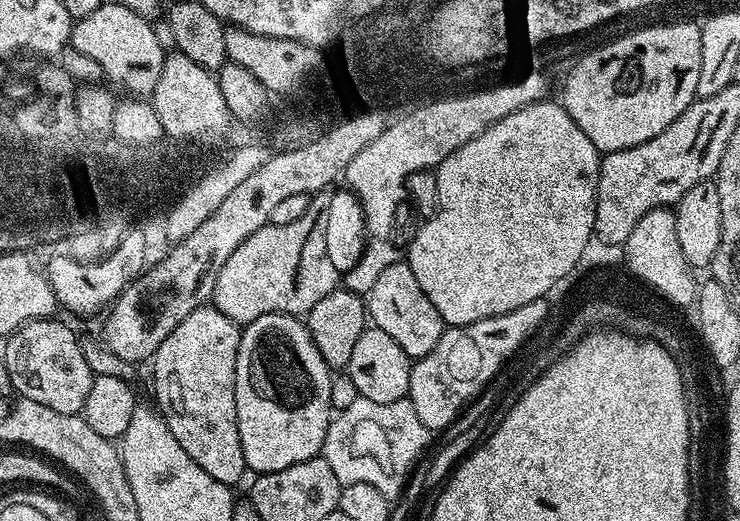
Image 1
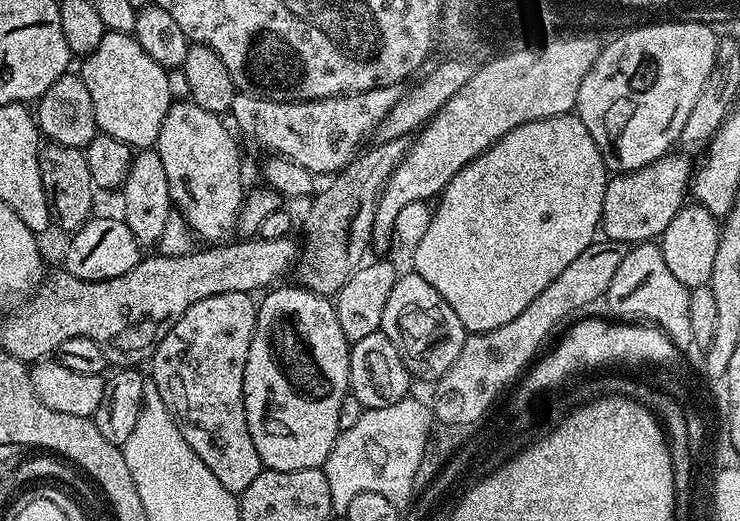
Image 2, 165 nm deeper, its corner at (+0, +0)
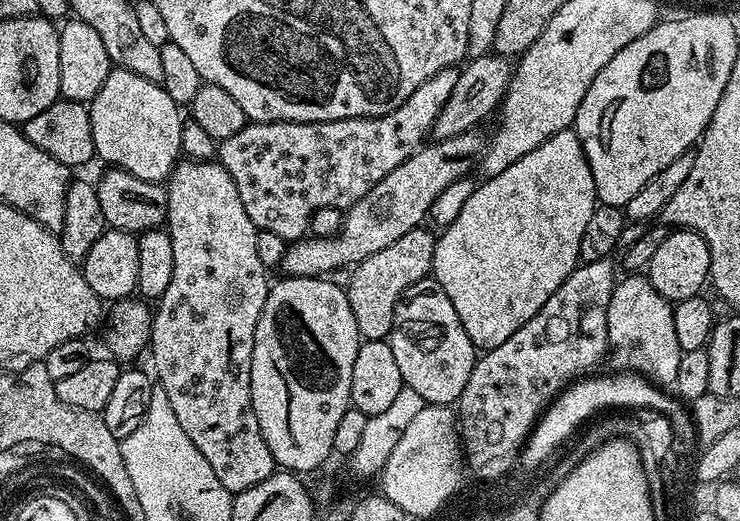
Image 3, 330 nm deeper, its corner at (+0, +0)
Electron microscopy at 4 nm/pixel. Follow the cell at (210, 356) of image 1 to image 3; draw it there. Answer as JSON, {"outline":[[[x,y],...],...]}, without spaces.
{"outline":[[[181,159],[172,170],[172,175],[166,181],[168,190],[168,219],[166,231],[173,243],[174,250],[174,274],[170,278],[170,286],[166,286],[166,294],[162,294],[154,308],[152,318],[152,338],[150,341],[150,356],[152,352],[152,368],[155,379],[166,390],[170,397],[170,407],[178,418],[182,430],[190,437],[190,442],[202,450],[202,458],[210,462],[210,470],[214,470],[218,482],[233,494],[242,490],[250,490],[250,486],[258,486],[258,482],[266,482],[273,472],[277,471],[276,459],[270,454],[270,446],[266,446],[266,438],[262,438],[262,430],[258,430],[258,418],[254,414],[254,406],[250,398],[250,362],[254,354],[254,330],[258,326],[258,318],[262,314],[262,306],[268,297],[270,287],[269,273],[258,259],[258,253],[254,250],[254,238],[257,229],[254,222],[250,222],[250,214],[246,214],[246,206],[242,206],[242,198],[238,195],[238,186],[234,186],[234,178],[224,169],[223,164],[215,159],[194,160]]]}

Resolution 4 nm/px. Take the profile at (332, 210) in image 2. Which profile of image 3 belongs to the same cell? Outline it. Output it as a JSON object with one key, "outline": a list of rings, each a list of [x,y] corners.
{"outline":[[[485,54],[469,59],[460,68],[460,77],[454,85],[454,91],[442,106],[442,114],[434,122],[430,136],[433,141],[454,138],[463,132],[473,131],[488,115],[499,109],[501,101],[508,95],[508,83],[514,75],[514,64],[507,56]]]}

